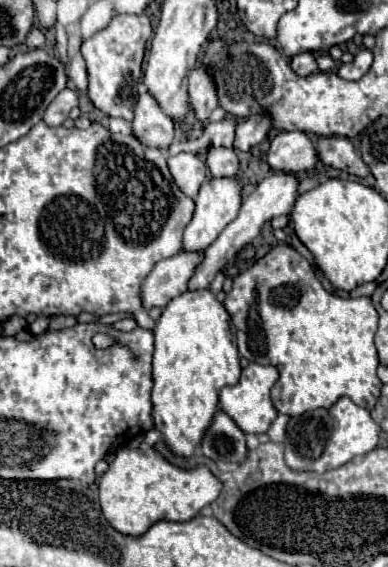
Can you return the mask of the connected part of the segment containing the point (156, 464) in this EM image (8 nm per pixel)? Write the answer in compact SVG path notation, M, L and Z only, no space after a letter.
M119 449L115 461L99 479L99 505L111 527L129 537L141 537L157 521L189 521L221 493L221 481L207 469L183 471L167 463L155 449Z

